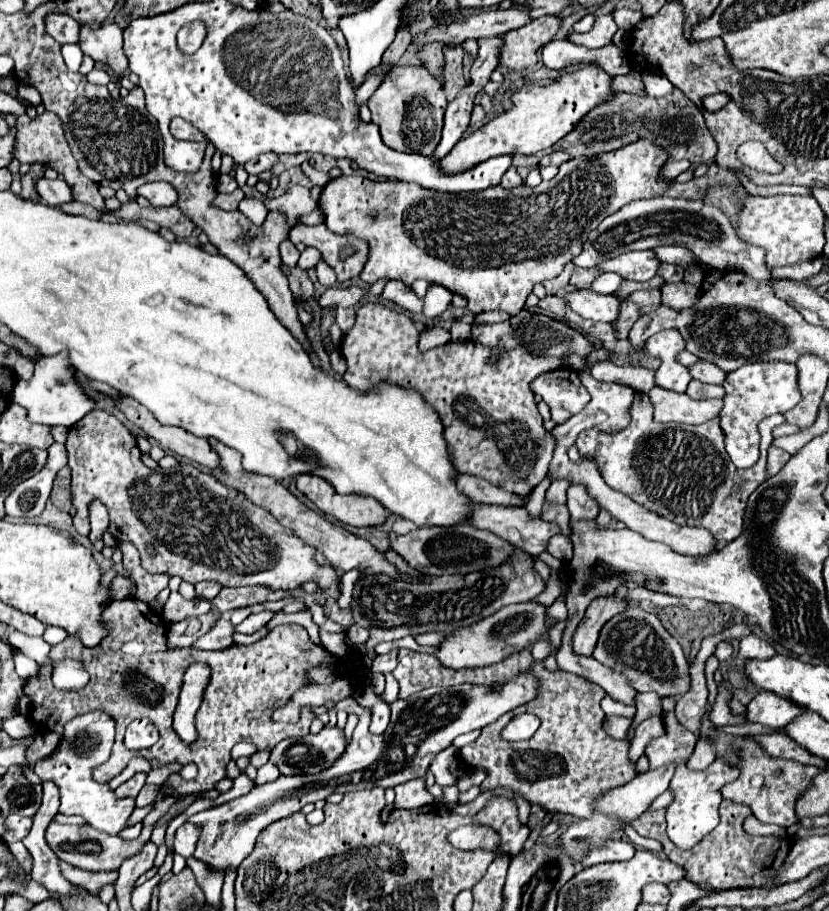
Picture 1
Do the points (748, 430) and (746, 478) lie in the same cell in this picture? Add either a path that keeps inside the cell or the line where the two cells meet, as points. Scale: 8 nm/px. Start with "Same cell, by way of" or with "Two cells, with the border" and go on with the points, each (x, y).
Two cells, with the border (719, 416), (720, 427), (725, 435), (725, 448), (732, 463), (740, 469), (749, 469), (760, 460), (761, 435), (758, 425), (770, 415), (782, 414)

